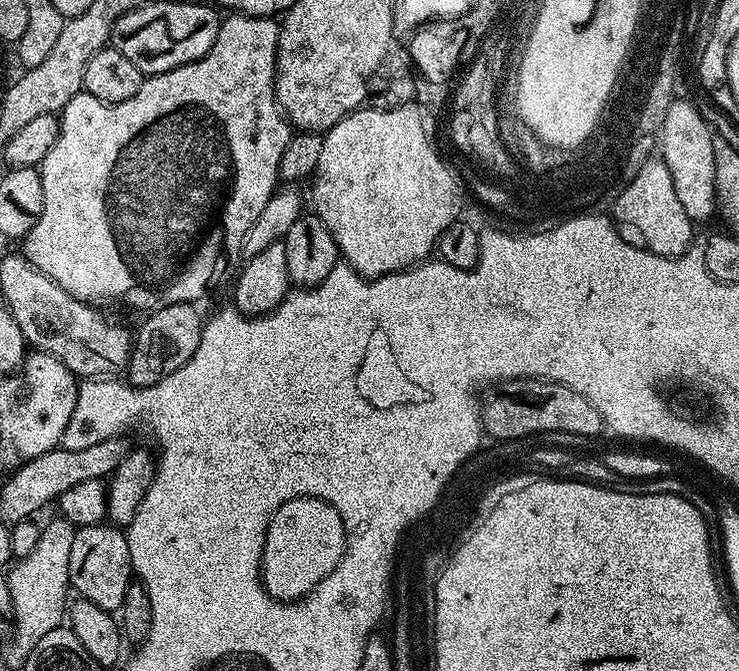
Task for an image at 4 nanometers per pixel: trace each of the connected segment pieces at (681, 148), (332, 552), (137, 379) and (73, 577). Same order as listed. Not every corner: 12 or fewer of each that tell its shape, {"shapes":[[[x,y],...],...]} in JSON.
{"shapes":[[[668,105],[658,152],[693,222],[716,212],[714,129]],[[286,502],[264,539],[264,580],[300,596],[347,543],[332,504]],[[193,303],[151,311],[126,378],[149,388],[193,357],[203,315]],[[101,522],[76,528],[68,583],[119,613],[133,580],[128,537]]]}

